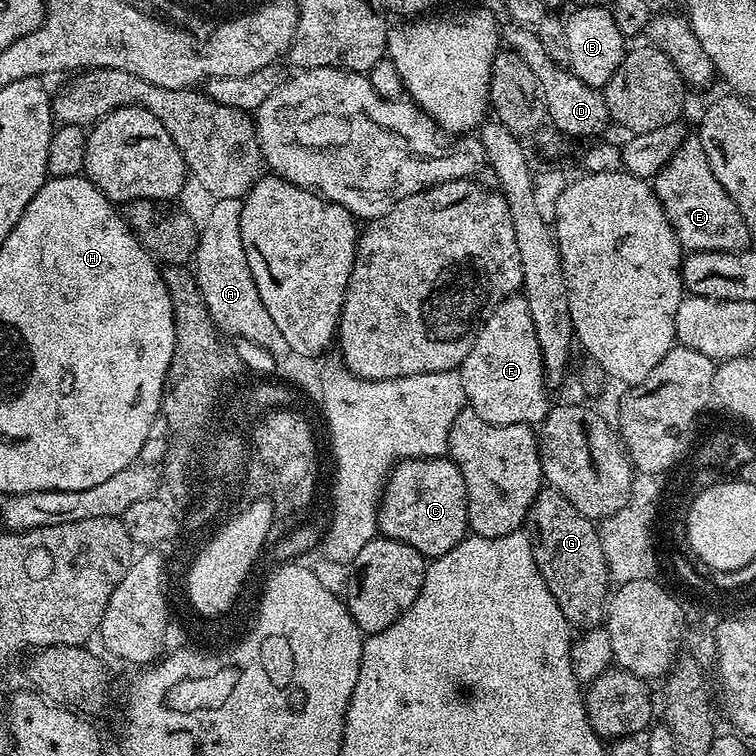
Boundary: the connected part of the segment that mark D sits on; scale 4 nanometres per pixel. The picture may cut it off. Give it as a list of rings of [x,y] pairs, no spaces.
[[[512,26],[509,32],[507,29],[506,44],[511,51],[523,58],[530,66],[530,70],[534,70],[534,76],[538,78],[544,91],[548,120],[559,133],[566,136],[567,134],[570,136],[596,136],[599,132],[610,128],[610,117],[603,91],[582,82],[582,78],[578,78],[567,67],[554,63],[546,46],[540,41],[539,35],[531,27]]]

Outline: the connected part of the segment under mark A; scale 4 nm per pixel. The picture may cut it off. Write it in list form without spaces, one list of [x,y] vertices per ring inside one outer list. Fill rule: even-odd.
[[[189,177],[178,197],[179,207],[196,224],[197,246],[194,257],[194,275],[203,300],[210,310],[211,318],[229,335],[236,334],[242,340],[258,344],[275,354],[287,351],[284,337],[279,333],[274,318],[262,303],[254,282],[246,252],[242,247],[241,236],[241,199],[220,199],[210,206],[208,193],[199,189],[197,180]]]

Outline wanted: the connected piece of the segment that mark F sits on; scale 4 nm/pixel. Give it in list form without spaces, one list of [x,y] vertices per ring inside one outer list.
[[[524,295],[508,296],[484,319],[474,346],[470,346],[470,354],[466,354],[458,371],[467,407],[472,408],[478,418],[502,426],[536,426],[541,423],[550,407],[549,385],[544,374],[538,334],[534,334],[534,318],[530,318],[530,306]]]

